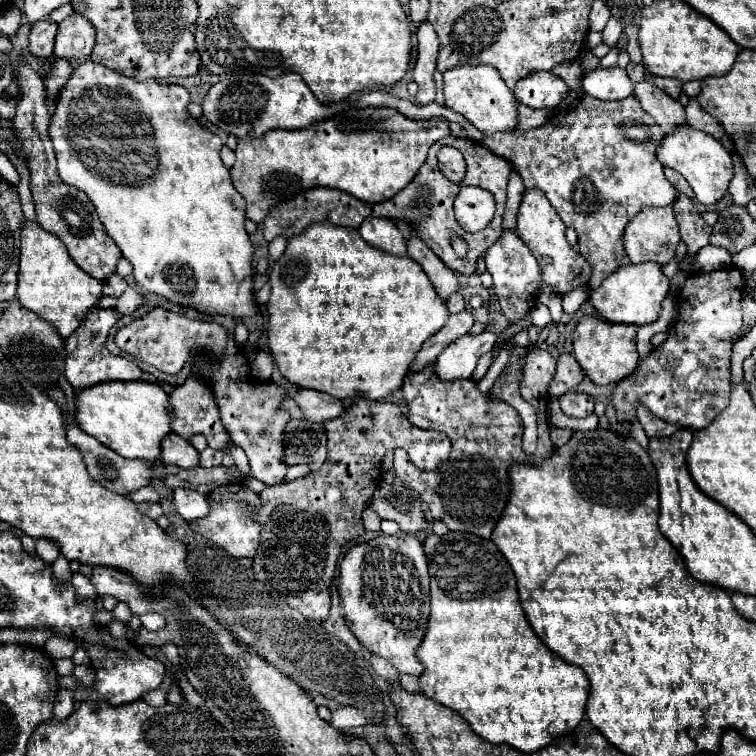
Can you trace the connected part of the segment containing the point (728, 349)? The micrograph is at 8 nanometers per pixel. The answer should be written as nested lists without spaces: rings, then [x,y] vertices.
[[[722,267],[708,273],[694,273],[694,279],[686,279],[682,291],[676,299],[678,319],[668,331],[668,339],[656,347],[650,357],[646,357],[634,375],[622,379],[614,389],[612,403],[616,405],[618,421],[630,421],[636,415],[636,403],[642,401],[656,417],[686,429],[704,429],[716,415],[720,415],[730,401],[730,355],[732,355],[732,339],[738,335],[742,327],[742,311],[740,301],[744,297],[746,279],[738,267]]]

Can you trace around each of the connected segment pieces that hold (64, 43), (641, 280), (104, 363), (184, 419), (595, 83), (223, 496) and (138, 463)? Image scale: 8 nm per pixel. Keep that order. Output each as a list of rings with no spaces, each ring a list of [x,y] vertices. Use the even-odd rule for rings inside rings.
[[[70,15],[58,25],[54,55],[64,59],[84,59],[90,57],[94,49],[94,27],[82,15]]]
[[[646,261],[640,265],[622,265],[606,281],[590,291],[590,301],[596,307],[598,315],[610,323],[634,323],[648,325],[654,323],[662,311],[662,301],[670,293],[670,279],[664,277],[662,267],[654,261]]]
[[[94,307],[86,313],[84,321],[80,323],[80,327],[66,339],[64,349],[66,349],[66,379],[68,383],[78,391],[78,389],[86,389],[92,387],[96,383],[104,383],[104,381],[132,381],[132,379],[140,379],[142,371],[134,361],[128,361],[124,357],[114,357],[108,349],[106,349],[106,335],[110,331],[110,327],[120,319],[120,313],[114,309],[100,309]]]
[[[192,375],[182,385],[174,387],[174,391],[170,393],[170,405],[174,409],[174,421],[172,421],[174,433],[178,433],[182,439],[192,439],[196,433],[202,433],[212,449],[226,451],[230,437],[220,423],[218,407],[216,407],[216,401],[212,397],[212,391],[208,389],[208,385],[204,385],[204,381],[200,377]]]
[[[596,67],[590,73],[584,75],[582,87],[586,95],[592,95],[596,99],[616,101],[626,99],[634,91],[634,83],[628,79],[626,71],[622,67]]]
[[[230,483],[230,485],[220,485],[212,493],[208,493],[208,503],[210,503],[210,513],[208,517],[202,517],[200,521],[192,521],[190,529],[200,533],[202,537],[214,541],[218,547],[222,547],[228,555],[232,557],[254,557],[258,549],[258,535],[260,527],[258,523],[250,517],[248,509],[242,509],[238,503],[244,501],[250,507],[260,505],[260,499],[256,493],[252,493],[246,485],[240,483]]]
[[[70,421],[66,423],[66,439],[80,449],[82,457],[84,457],[84,463],[86,463],[86,469],[88,469],[88,475],[98,481],[100,485],[108,487],[110,491],[116,491],[120,495],[128,495],[144,485],[148,485],[152,479],[154,479],[154,471],[152,471],[152,465],[148,461],[142,461],[142,459],[124,459],[120,457],[116,451],[108,449],[106,445],[102,445],[98,439],[94,439],[92,435],[84,433],[76,421]]]

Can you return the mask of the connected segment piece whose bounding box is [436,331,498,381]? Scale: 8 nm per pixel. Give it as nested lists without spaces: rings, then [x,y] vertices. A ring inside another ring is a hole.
[[[482,331],[478,335],[464,335],[448,345],[436,359],[436,373],[440,379],[466,379],[472,377],[478,359],[492,351],[498,335],[492,331]]]

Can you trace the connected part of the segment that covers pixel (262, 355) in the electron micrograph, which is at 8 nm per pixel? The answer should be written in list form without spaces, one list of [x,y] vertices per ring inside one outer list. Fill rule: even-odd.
[[[260,351],[256,361],[252,363],[252,377],[258,377],[258,379],[266,381],[266,379],[272,377],[272,369],[274,369],[272,357],[266,351]]]

